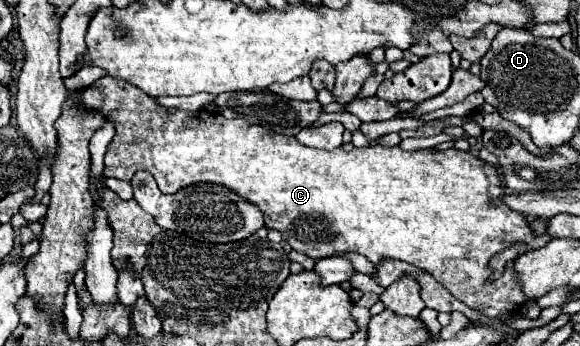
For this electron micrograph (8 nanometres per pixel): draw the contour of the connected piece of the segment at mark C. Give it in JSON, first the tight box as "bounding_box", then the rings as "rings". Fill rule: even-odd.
{"bounding_box":[75,77,551,317],"rings":[[[101,77],[97,83],[75,93],[75,101],[85,111],[99,111],[115,125],[115,139],[109,143],[105,153],[105,177],[131,181],[137,171],[149,171],[159,189],[169,195],[195,183],[225,185],[249,203],[257,205],[265,215],[265,227],[277,229],[295,251],[319,259],[319,247],[323,247],[325,257],[327,247],[337,247],[337,251],[355,251],[355,247],[393,247],[393,259],[407,261],[431,273],[453,297],[471,309],[479,309],[487,317],[517,311],[525,301],[515,281],[513,263],[507,265],[497,285],[487,285],[491,275],[489,257],[517,241],[525,241],[525,251],[529,251],[543,247],[551,239],[549,235],[535,237],[529,229],[527,217],[509,211],[507,205],[499,201],[503,187],[497,169],[467,151],[403,151],[399,145],[369,145],[353,151],[345,151],[341,147],[333,151],[313,149],[301,145],[295,137],[273,133],[261,125],[251,125],[241,119],[225,119],[223,115],[209,113],[207,109],[193,113],[169,113],[155,97],[149,97],[135,85],[113,77]],[[393,217],[407,217],[407,223]]]}

